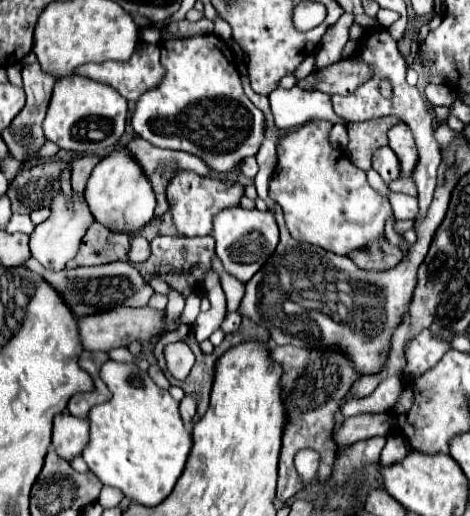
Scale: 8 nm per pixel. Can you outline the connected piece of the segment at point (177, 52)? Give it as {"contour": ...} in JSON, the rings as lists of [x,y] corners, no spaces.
{"contour":[[[198,35],[188,39],[164,41],[160,49],[166,75],[156,89],[144,93],[136,103],[130,121],[136,135],[156,147],[188,151],[190,155],[200,157],[212,169],[212,175],[224,175],[232,171],[242,159],[256,155],[264,139],[264,115],[244,95],[232,47],[216,35]]]}

